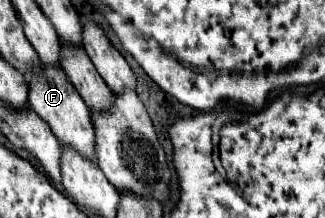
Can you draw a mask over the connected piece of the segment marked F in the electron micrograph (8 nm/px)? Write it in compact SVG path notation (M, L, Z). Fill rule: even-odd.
M43 68L35 80L29 84L29 98L27 102L31 108L51 126L53 134L63 144L71 144L81 152L81 156L95 160L95 134L91 126L91 112L87 112L87 104L83 104L83 98L79 92L75 92L75 86L67 80L65 72L55 72L55 68Z

